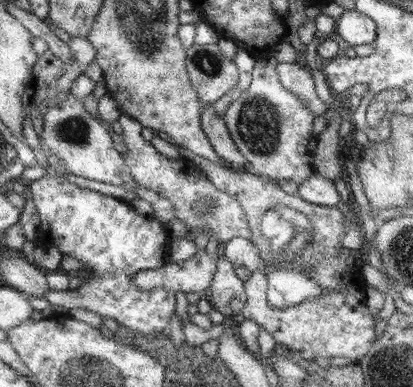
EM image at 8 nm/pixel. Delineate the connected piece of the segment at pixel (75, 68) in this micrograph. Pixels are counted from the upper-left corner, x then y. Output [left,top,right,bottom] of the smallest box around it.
[26,50,85,135]

